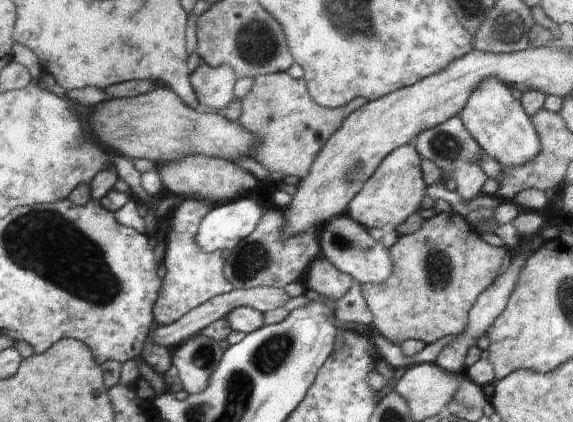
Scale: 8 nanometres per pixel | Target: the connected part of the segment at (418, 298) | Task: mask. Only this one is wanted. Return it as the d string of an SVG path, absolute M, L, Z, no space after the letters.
M452 211L436 213L424 221L420 229L401 235L389 251L394 262L392 274L380 284L362 283L361 294L373 316L372 329L397 345L406 340L420 340L427 345L444 336L463 333L468 328L471 308L494 282L506 254L504 246L495 247L483 242L468 221Z

